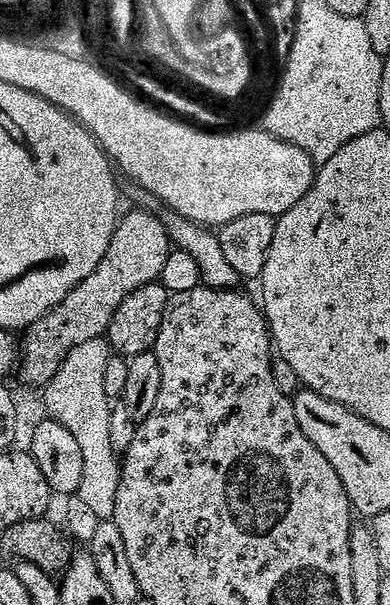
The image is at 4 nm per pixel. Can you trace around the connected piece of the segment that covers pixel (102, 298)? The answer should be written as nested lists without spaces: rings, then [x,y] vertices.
[[[132,210],[119,217],[116,233],[112,235],[110,250],[106,258],[79,284],[58,306],[54,306],[38,322],[34,322],[22,336],[22,347],[18,352],[18,373],[37,390],[43,389],[58,374],[62,362],[70,358],[70,350],[83,346],[85,342],[107,337],[114,314],[134,290],[147,284],[155,284],[166,266],[166,258],[174,251],[172,239],[168,237],[168,227],[163,219],[152,210]]]

